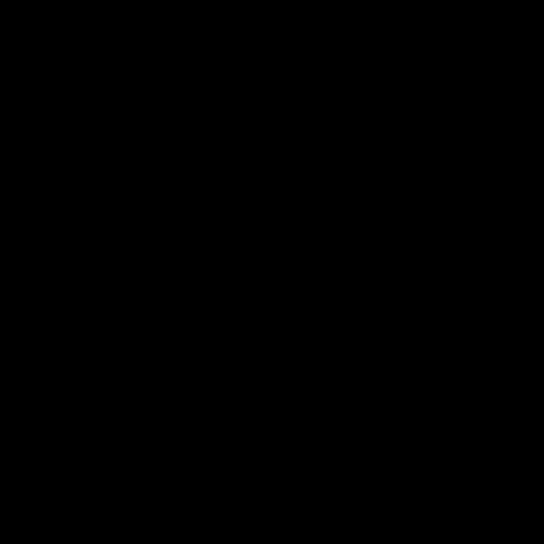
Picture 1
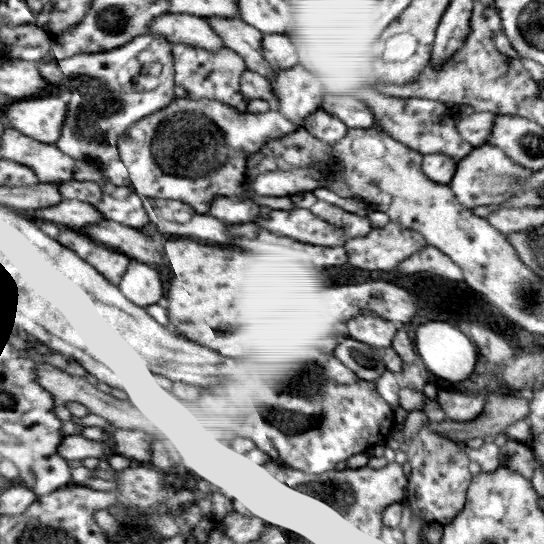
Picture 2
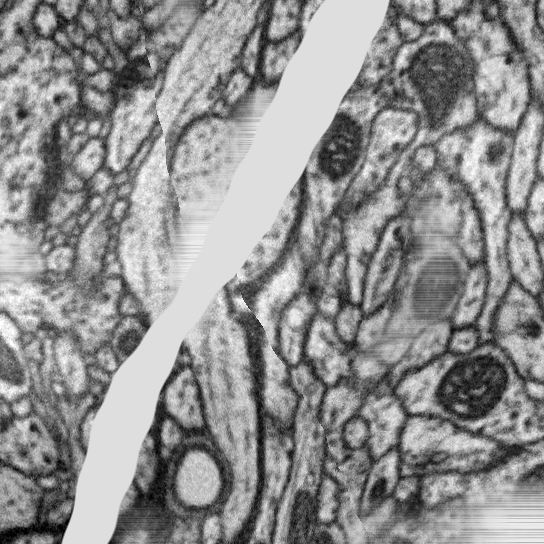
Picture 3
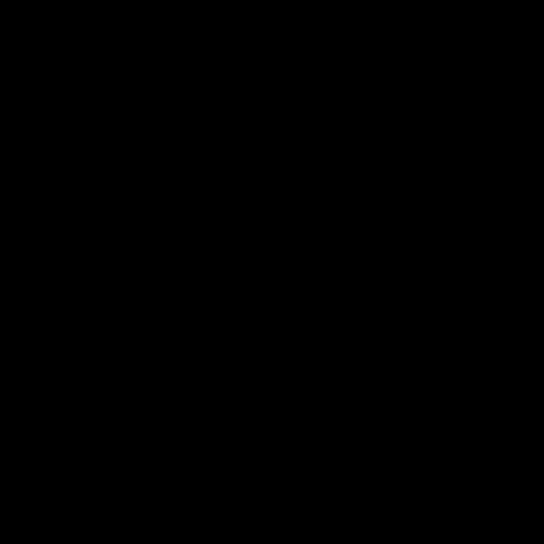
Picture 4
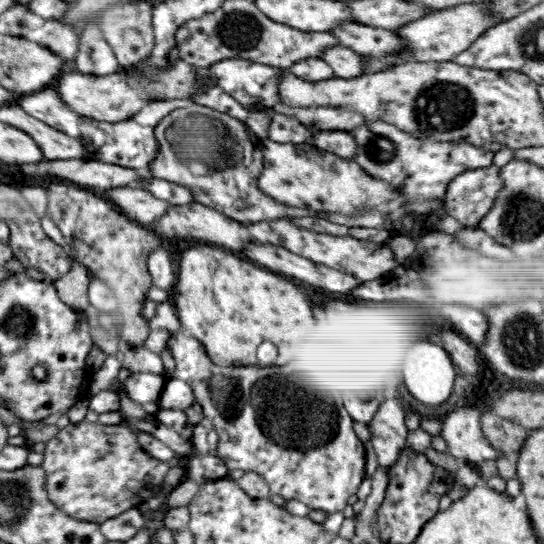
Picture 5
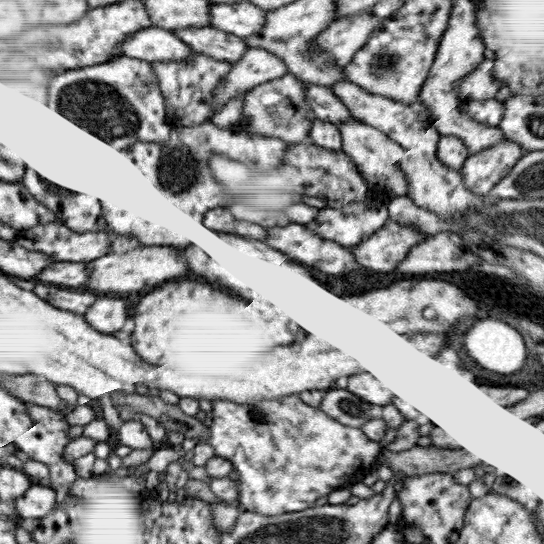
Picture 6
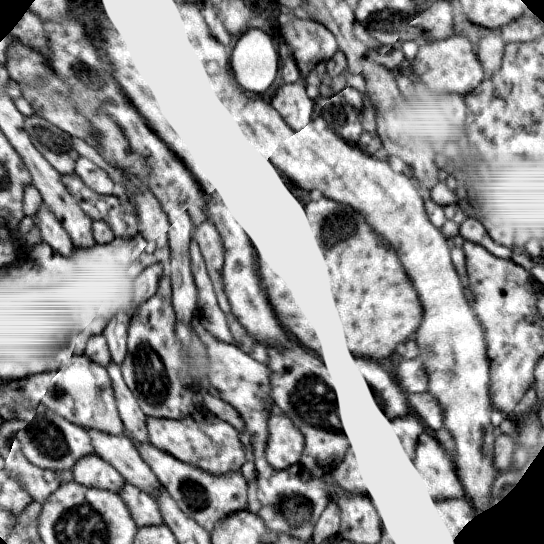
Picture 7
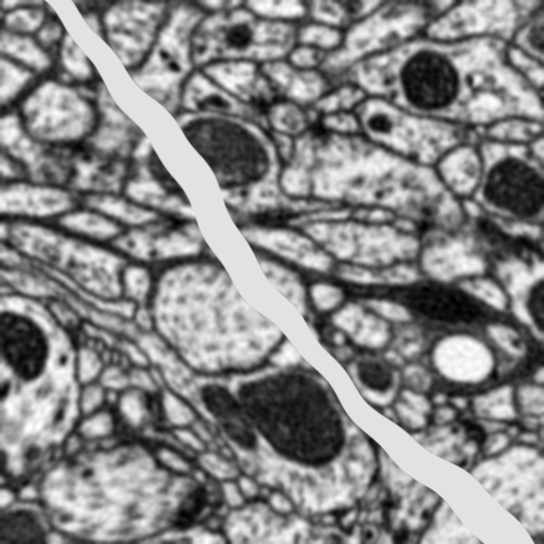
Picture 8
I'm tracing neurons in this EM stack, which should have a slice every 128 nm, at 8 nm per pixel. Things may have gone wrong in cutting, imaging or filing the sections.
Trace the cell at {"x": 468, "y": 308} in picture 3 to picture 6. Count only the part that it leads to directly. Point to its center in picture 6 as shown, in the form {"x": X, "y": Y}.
{"x": 328, "y": 109}

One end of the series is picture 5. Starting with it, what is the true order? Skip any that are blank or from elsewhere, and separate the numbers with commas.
5, 8, 2, 6, 3, 7

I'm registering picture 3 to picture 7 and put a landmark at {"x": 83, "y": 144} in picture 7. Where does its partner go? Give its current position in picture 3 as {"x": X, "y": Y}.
{"x": 306, "y": 524}

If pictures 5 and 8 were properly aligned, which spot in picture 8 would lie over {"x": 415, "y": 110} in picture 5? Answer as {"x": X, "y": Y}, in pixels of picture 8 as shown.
{"x": 405, "y": 84}

